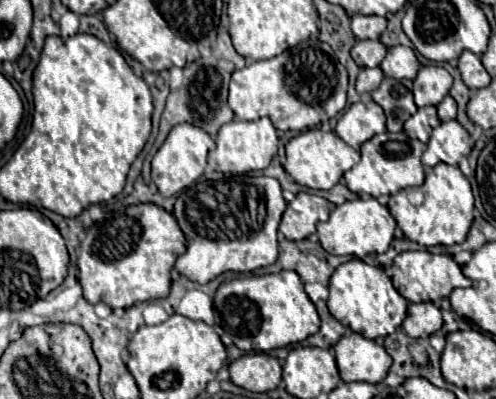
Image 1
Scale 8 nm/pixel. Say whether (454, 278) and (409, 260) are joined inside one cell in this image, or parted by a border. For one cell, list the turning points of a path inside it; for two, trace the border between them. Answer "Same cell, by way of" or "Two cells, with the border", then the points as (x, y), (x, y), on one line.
Same cell, by way of (446, 262), (429, 272), (422, 279)

